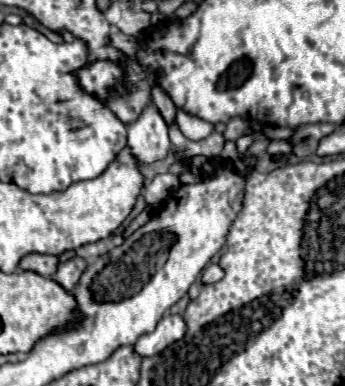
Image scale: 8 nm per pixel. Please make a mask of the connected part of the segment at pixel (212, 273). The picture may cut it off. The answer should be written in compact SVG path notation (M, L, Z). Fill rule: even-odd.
M210 263L210 265L202 271L202 281L204 281L204 283L216 283L216 281L220 281L222 277L224 277L224 271L222 271L222 267L216 265L216 263Z

